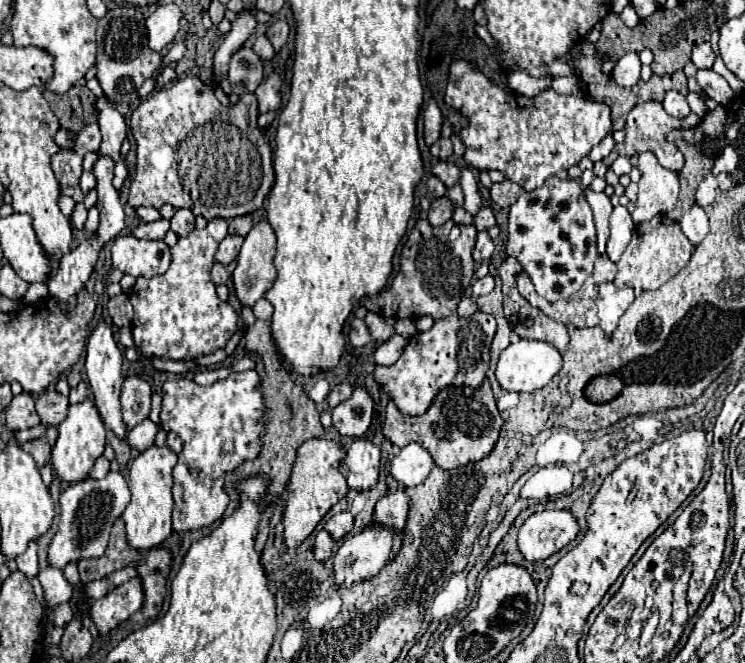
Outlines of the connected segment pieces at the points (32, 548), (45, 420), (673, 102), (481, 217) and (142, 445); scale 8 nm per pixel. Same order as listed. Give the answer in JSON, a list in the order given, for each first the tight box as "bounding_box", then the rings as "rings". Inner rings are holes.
[{"bounding_box":[17,543,39,577],"rings":[[[29,543],[27,551],[21,553],[17,559],[17,567],[19,571],[23,571],[27,577],[37,577],[39,573],[39,565],[37,565],[37,543]]]},{"bounding_box":[35,389,69,425],"rings":[[[47,389],[35,399],[35,409],[43,425],[59,425],[67,415],[67,407],[69,399],[55,389]]]},{"bounding_box":[663,91,691,119],"rings":[[[667,91],[667,93],[665,93],[663,107],[665,107],[665,111],[667,111],[671,117],[675,117],[675,119],[685,119],[685,117],[691,113],[691,109],[689,109],[689,105],[687,105],[687,99],[685,99],[681,93],[677,93],[677,91]]]},{"bounding_box":[475,207,495,231],"rings":[[[483,207],[477,215],[475,215],[475,227],[477,231],[483,231],[483,229],[489,229],[495,225],[495,215],[489,207]]]},{"bounding_box":[127,419,159,451],"rings":[[[145,419],[143,423],[139,423],[137,427],[133,427],[133,429],[129,431],[127,441],[129,441],[131,447],[135,447],[135,449],[139,449],[139,451],[145,451],[145,449],[149,449],[149,447],[153,445],[157,431],[159,431],[159,425],[153,423],[151,419]]]}]

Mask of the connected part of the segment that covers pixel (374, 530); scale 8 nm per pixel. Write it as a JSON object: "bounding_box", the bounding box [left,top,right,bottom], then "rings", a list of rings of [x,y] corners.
{"bounding_box":[333,527,395,587],"rings":[[[367,527],[361,533],[357,533],[355,537],[345,539],[343,545],[339,547],[339,551],[333,555],[333,581],[339,587],[343,587],[343,585],[351,585],[351,583],[365,581],[365,579],[379,575],[379,571],[387,565],[393,537],[395,537],[393,531],[389,531],[385,527]]]}

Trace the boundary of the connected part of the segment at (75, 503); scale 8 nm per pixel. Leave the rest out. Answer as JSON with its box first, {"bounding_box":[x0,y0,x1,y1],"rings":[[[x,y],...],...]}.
{"bounding_box":[49,473,131,569],"rings":[[[109,473],[109,477],[101,481],[79,481],[71,483],[59,499],[61,505],[61,521],[59,531],[51,541],[49,547],[49,565],[63,569],[69,561],[89,559],[101,555],[105,551],[105,543],[109,541],[109,531],[117,517],[125,511],[125,507],[131,501],[131,493],[127,487],[127,479],[121,473]]]}

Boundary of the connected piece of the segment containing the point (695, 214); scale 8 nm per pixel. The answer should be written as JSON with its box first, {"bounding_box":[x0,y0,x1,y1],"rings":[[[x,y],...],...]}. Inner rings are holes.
{"bounding_box":[679,205,709,245],"rings":[[[693,205],[679,221],[685,237],[693,243],[693,245],[699,245],[705,235],[709,233],[709,219],[705,215],[705,211],[699,207],[699,205]]]}

